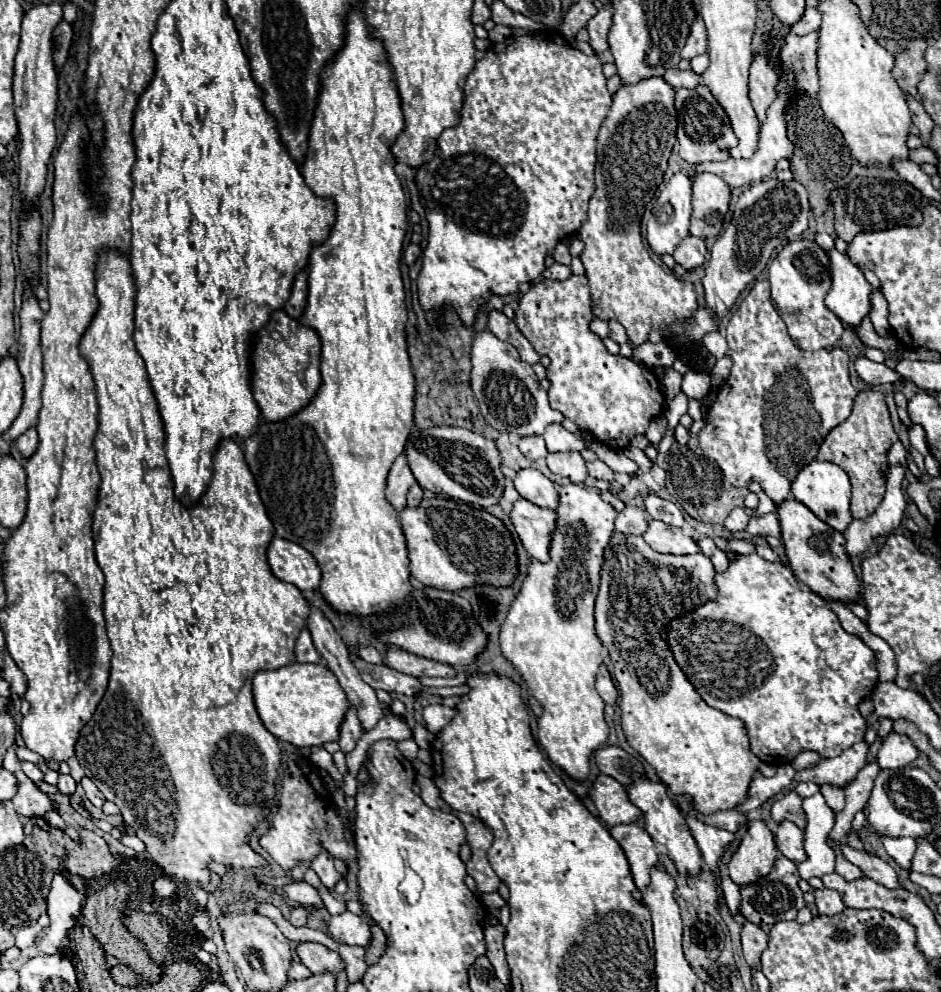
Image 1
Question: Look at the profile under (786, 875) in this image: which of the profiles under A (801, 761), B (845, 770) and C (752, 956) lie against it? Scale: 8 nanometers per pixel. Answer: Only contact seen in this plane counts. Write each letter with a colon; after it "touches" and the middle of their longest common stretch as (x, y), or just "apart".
A: apart
B: apart
C: touches (752, 923)

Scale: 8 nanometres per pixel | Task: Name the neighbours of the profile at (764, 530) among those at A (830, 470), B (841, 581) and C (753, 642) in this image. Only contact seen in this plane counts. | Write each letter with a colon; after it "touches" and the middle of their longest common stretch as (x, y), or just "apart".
A: apart
B: touches (779, 524)
C: apart

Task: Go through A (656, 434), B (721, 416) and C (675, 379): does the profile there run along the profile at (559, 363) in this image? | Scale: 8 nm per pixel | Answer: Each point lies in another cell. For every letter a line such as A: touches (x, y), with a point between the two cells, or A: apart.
A: touches (650, 421)
B: apart
C: touches (662, 389)

